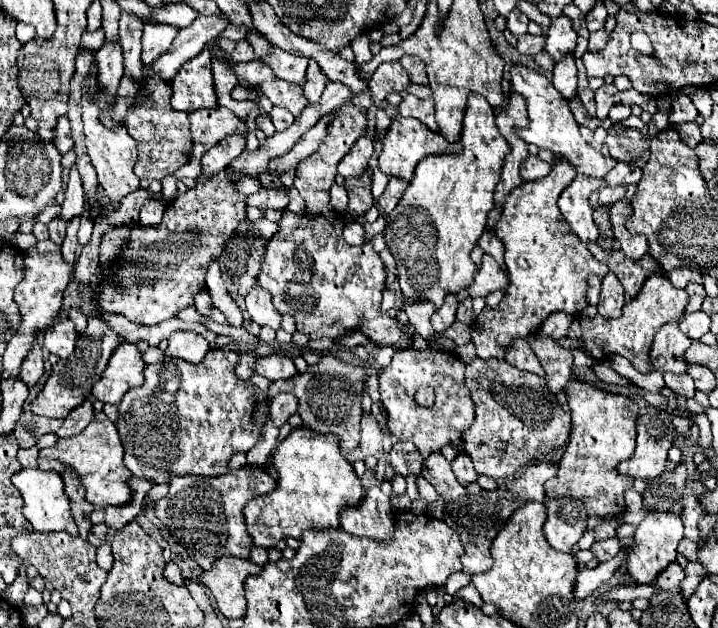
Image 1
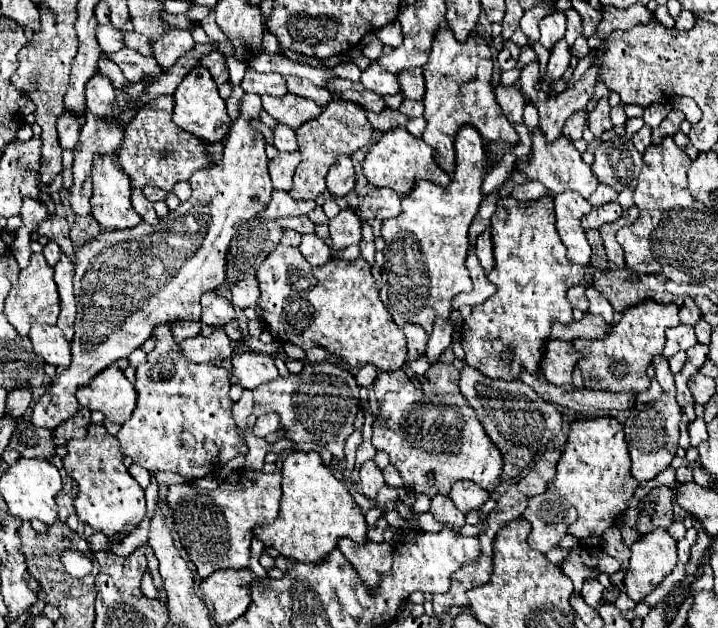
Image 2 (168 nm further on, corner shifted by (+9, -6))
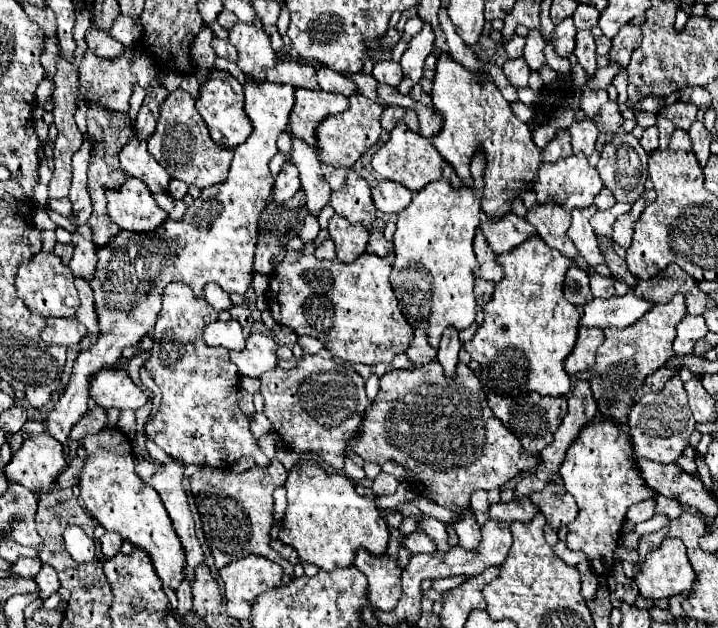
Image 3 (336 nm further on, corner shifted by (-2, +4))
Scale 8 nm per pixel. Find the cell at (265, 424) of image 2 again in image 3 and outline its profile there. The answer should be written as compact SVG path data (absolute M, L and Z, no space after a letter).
M255 413L249 421L251 421L249 429L251 429L251 433L253 433L255 439L259 439L261 435L265 435L271 429L271 423L269 423L269 419L263 413Z

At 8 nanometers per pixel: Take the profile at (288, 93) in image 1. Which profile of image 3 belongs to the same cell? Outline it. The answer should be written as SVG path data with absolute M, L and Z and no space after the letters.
M297 89L295 107L291 111L291 123L289 123L291 135L315 147L315 125L319 125L323 117L347 111L347 101L349 99L339 93Z

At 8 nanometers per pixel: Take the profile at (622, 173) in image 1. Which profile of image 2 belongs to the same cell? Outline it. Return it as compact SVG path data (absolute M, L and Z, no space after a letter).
M598 183L596 191L590 195L588 201L590 201L594 207L598 207L598 205L604 205L604 203L616 201L616 197L618 197L618 191L612 191L612 187L606 187L604 183Z

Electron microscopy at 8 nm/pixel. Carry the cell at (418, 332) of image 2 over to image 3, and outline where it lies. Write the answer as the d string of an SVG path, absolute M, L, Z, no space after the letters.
M415 329L415 337L407 349L407 357L411 359L413 367L433 361L435 355L437 355L437 351L427 343L427 333L423 329Z

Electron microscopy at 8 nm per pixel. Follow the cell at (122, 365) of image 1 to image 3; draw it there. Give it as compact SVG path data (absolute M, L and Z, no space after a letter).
M101 369L91 379L89 397L103 409L139 409L147 395L131 381L125 369Z

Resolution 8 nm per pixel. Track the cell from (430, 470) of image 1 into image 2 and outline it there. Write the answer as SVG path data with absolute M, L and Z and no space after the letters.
M434 495L430 513L434 515L434 519L444 523L446 527L462 527L466 523L464 515L456 511L456 505L452 503L452 499L448 499L448 495Z

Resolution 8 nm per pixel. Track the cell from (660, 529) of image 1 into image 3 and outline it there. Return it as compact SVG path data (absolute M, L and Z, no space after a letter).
M665 539L655 551L651 551L635 577L641 597L661 599L691 591L695 571L687 559L683 541Z

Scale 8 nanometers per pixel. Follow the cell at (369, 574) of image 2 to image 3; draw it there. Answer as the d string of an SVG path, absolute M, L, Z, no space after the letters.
M359 551L355 557L355 567L367 577L367 601L379 611L395 609L401 597L401 567L395 565L395 559L371 557L367 551Z

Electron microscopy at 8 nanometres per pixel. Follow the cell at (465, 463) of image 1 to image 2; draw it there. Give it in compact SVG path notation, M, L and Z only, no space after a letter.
M468 481L454 483L452 491L450 491L450 499L456 503L456 507L462 513L468 513L472 509L480 509L488 497L490 497L488 491L484 491L482 487L476 487L476 483L468 483Z

